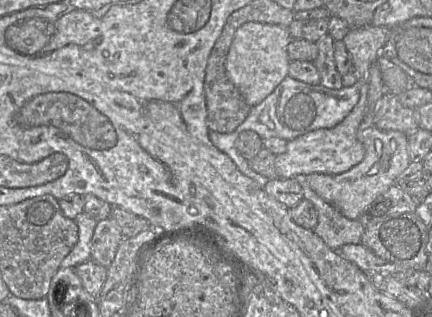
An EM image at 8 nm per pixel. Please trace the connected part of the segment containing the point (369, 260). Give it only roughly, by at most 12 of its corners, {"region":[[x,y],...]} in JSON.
{"region":[[361,243],[338,251],[366,276],[413,270],[386,262]]}

